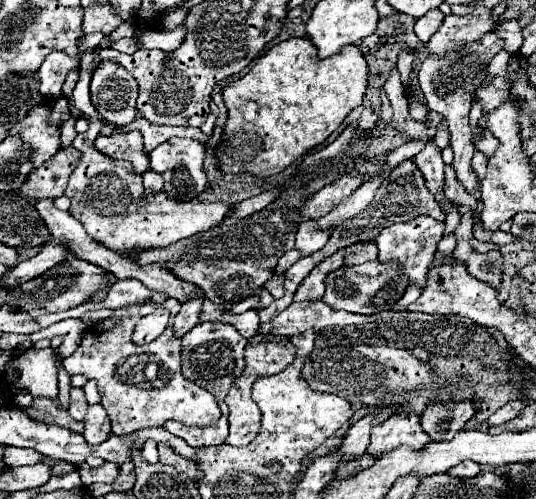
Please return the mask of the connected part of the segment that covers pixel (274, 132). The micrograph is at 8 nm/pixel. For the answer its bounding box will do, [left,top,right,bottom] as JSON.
[223,37,367,177]

